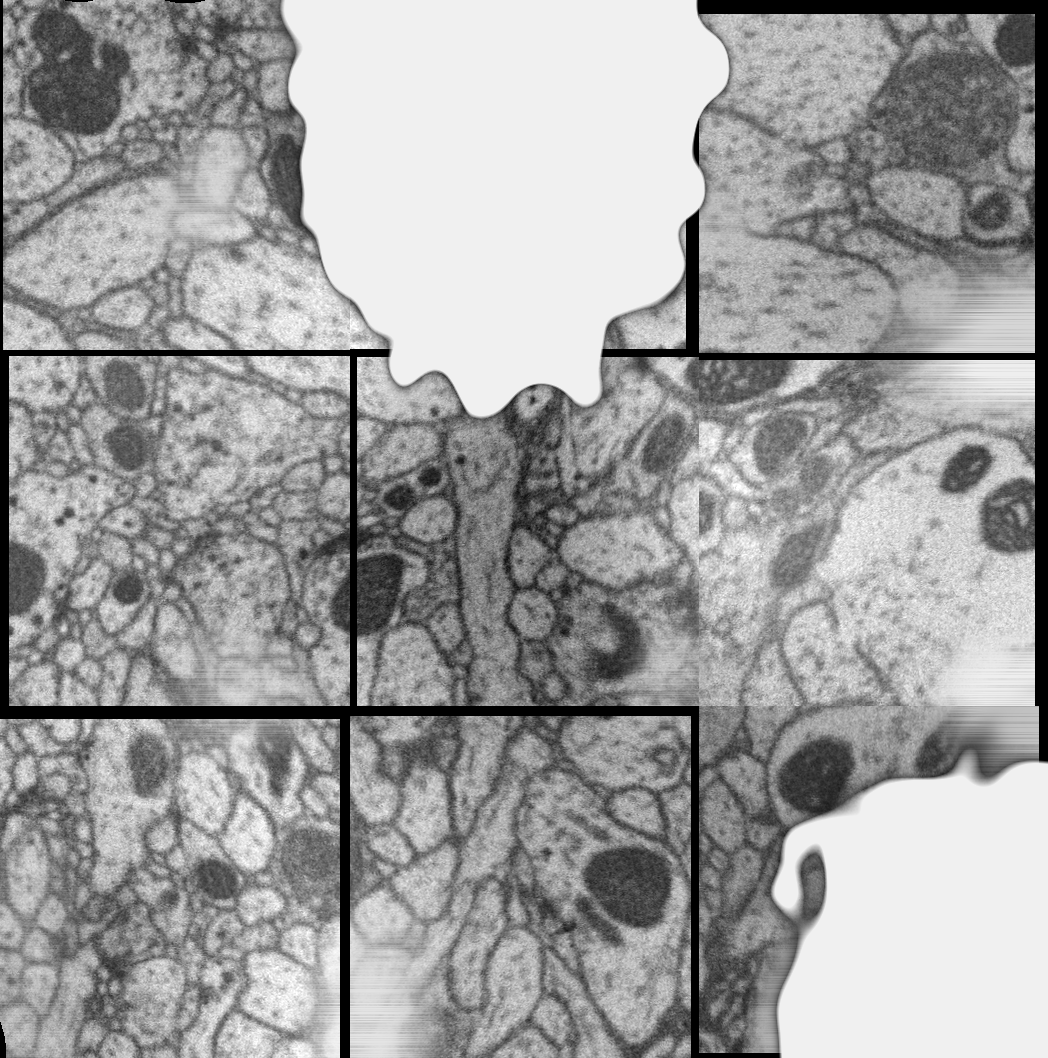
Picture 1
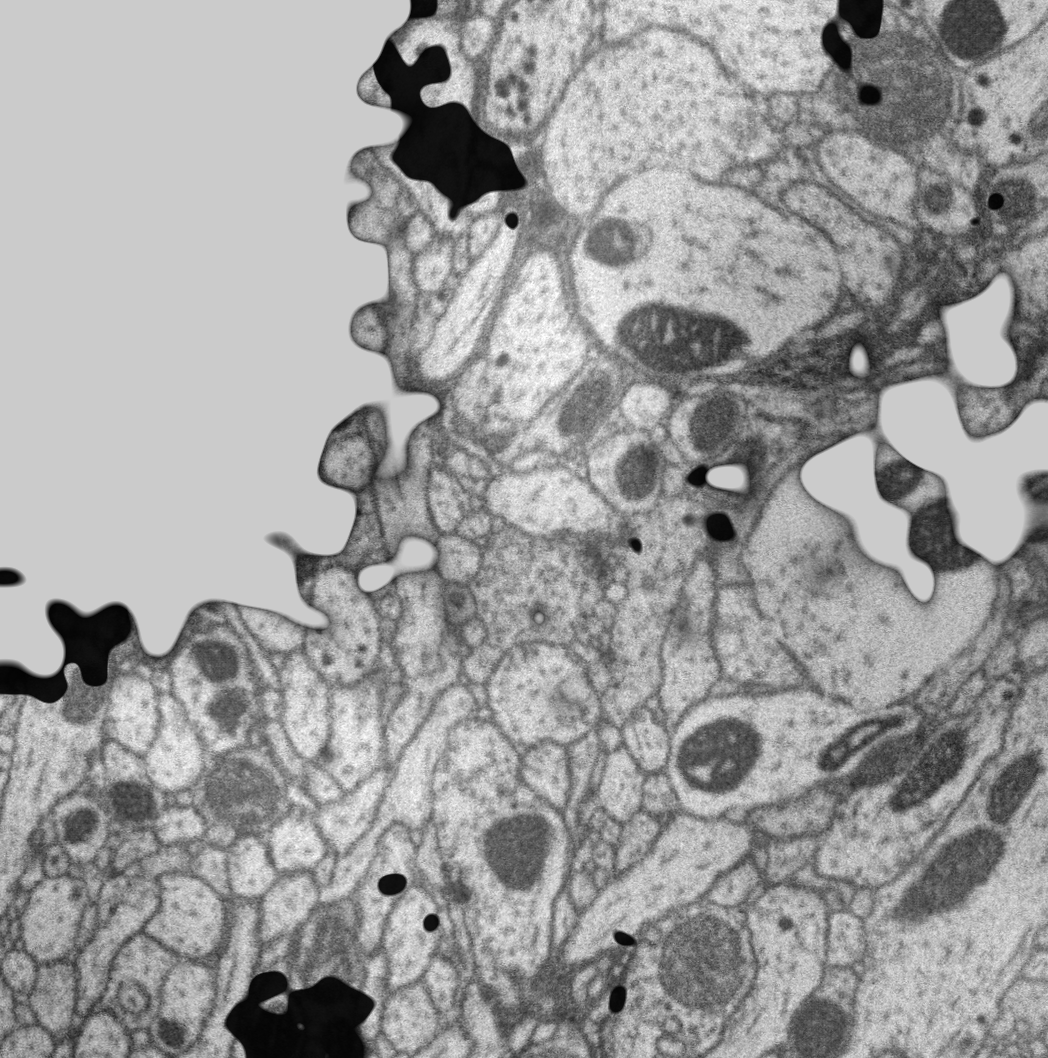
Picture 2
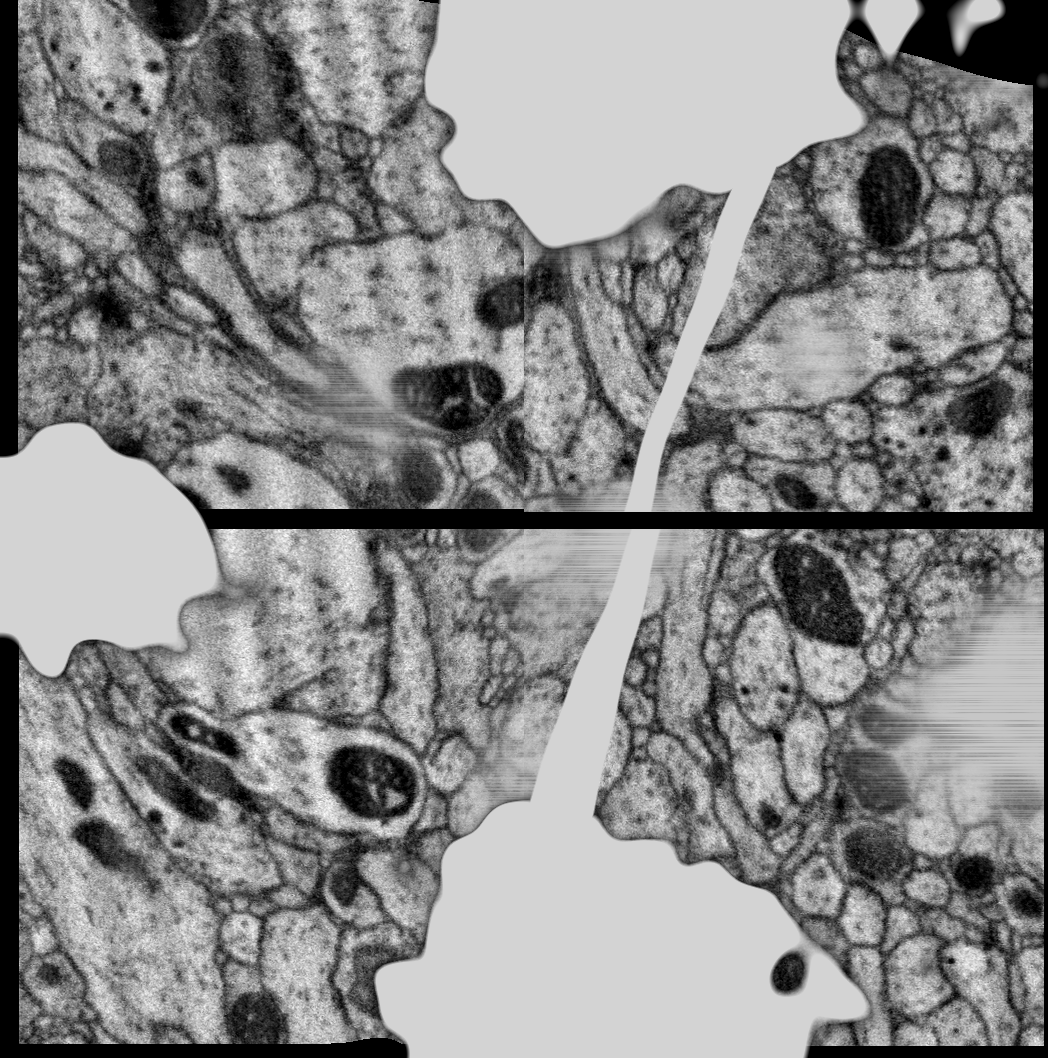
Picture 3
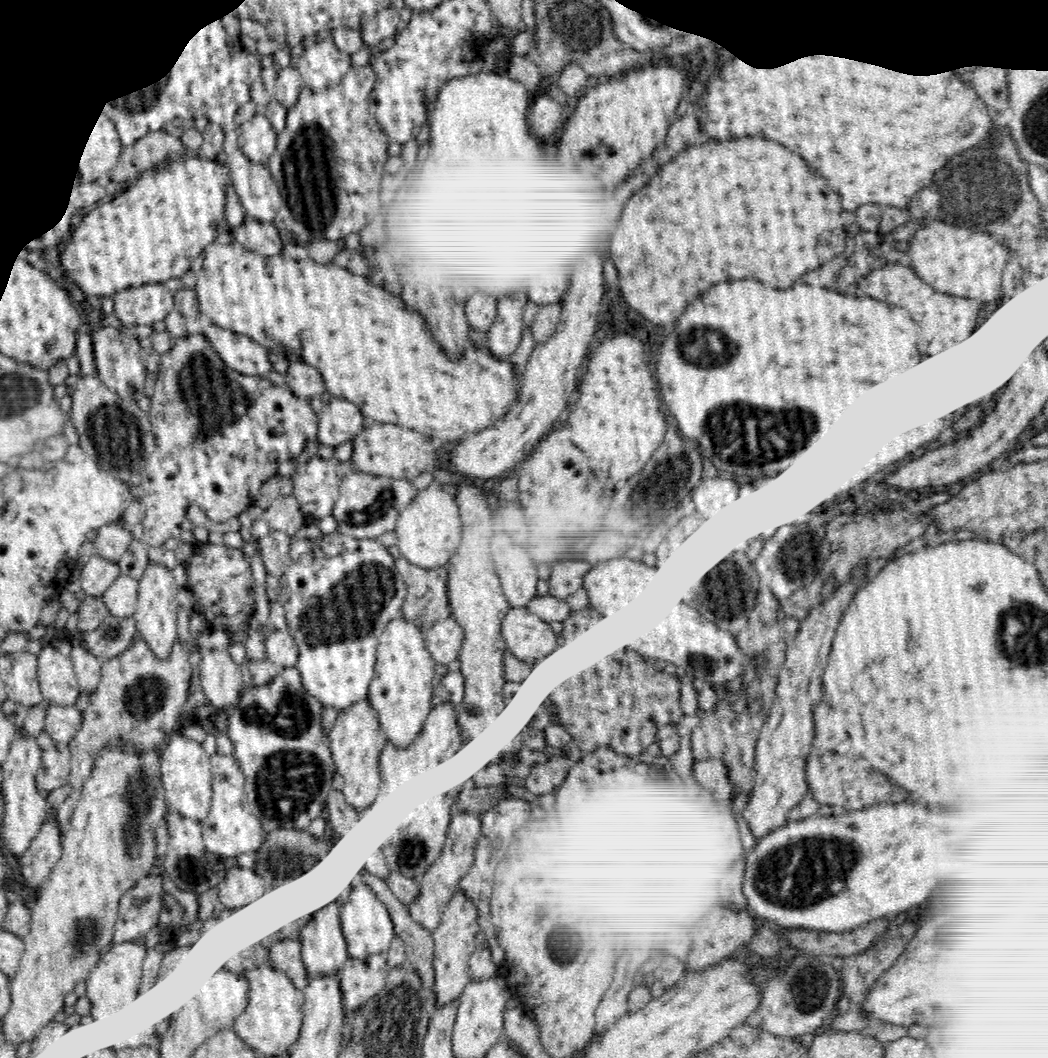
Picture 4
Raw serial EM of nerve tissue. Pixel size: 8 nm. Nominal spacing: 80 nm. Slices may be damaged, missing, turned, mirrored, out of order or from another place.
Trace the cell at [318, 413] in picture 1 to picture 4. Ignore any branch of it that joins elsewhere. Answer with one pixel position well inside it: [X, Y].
[302, 380]

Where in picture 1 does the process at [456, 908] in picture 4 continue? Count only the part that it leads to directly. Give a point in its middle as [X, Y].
[487, 924]

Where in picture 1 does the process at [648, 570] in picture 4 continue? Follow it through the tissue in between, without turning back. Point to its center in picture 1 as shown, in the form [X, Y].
[620, 550]

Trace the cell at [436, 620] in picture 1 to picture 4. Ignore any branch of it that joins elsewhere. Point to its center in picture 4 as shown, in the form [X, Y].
[444, 640]

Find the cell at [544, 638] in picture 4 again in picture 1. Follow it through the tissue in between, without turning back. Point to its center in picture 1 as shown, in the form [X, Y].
[533, 614]

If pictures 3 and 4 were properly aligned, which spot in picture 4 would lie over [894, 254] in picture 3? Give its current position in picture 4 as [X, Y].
[305, 243]

